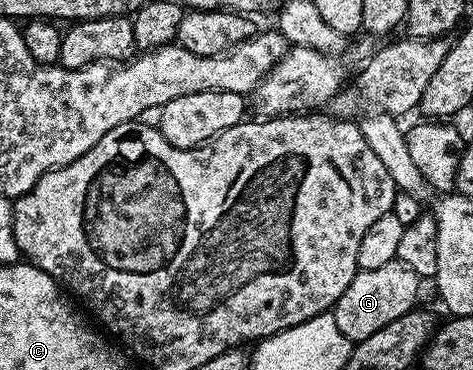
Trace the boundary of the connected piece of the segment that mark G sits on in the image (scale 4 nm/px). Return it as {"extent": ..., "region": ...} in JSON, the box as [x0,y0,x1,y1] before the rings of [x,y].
{"extent":[331,259,419,343],"region":[[[396,259],[383,263],[383,267],[375,267],[375,271],[358,271],[355,279],[351,279],[351,287],[339,295],[331,310],[335,323],[339,323],[339,331],[354,343],[367,339],[367,335],[375,335],[379,327],[387,327],[387,323],[399,319],[418,304],[417,285],[419,278],[415,271]]]}

